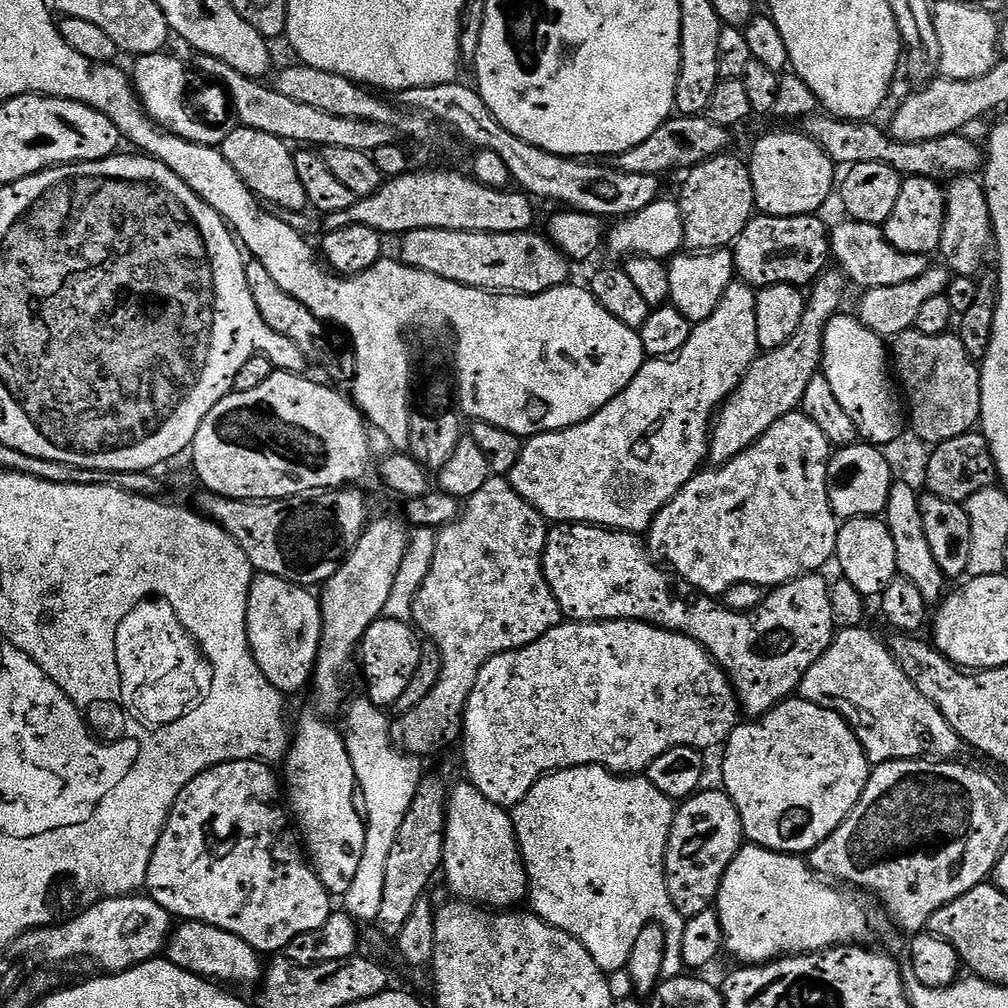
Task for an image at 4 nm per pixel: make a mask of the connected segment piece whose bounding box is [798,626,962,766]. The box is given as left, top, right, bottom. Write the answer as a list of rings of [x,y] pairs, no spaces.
[[[861,626],[837,631],[826,654],[822,654],[822,658],[818,658],[818,662],[814,662],[814,666],[804,672],[798,689],[799,699],[809,700],[814,706],[829,708],[843,718],[868,755],[869,765],[885,764],[891,760],[950,760],[959,757],[960,748],[962,749],[960,736],[951,728],[937,706],[924,697],[918,686],[906,676],[887,643],[866,629],[867,627]]]

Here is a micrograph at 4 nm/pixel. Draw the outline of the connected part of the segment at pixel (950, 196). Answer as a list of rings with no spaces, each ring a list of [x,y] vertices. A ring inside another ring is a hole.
[[[975,175],[957,176],[946,184],[944,198],[944,225],[938,249],[944,255],[943,263],[957,276],[975,277],[976,260],[983,258],[994,244],[992,219],[988,199],[984,197],[983,183]]]

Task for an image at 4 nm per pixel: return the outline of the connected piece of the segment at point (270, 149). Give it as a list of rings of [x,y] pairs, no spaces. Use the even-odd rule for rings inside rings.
[[[236,126],[229,131],[227,138],[218,147],[226,162],[234,166],[234,174],[242,178],[242,182],[257,200],[265,205],[273,204],[268,205],[273,209],[281,208],[276,209],[281,213],[300,212],[308,208],[306,189],[302,187],[298,170],[294,166],[293,149],[285,140],[274,138],[274,134],[265,134],[263,130]]]

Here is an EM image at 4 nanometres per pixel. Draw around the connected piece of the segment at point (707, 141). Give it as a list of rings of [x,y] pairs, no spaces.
[[[673,115],[646,142],[638,142],[630,150],[626,150],[618,158],[618,166],[626,174],[654,174],[663,177],[664,172],[672,172],[675,168],[687,170],[695,164],[706,162],[714,156],[719,156],[725,151],[728,144],[729,129],[722,126],[714,126],[714,122],[708,120],[707,115],[681,116]]]

